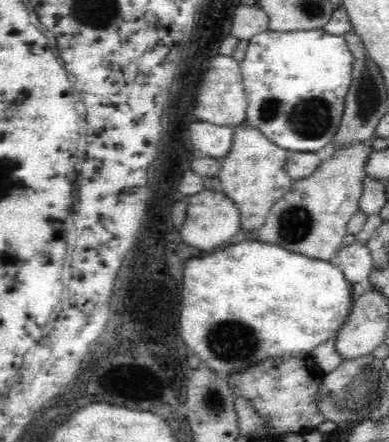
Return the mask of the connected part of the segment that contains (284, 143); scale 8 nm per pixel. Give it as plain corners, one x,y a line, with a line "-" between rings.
323,28
292,32
267,29
251,37
246,50
240,64
248,101
245,122
286,151
316,152
331,143
342,120
355,59
343,36
329,34

